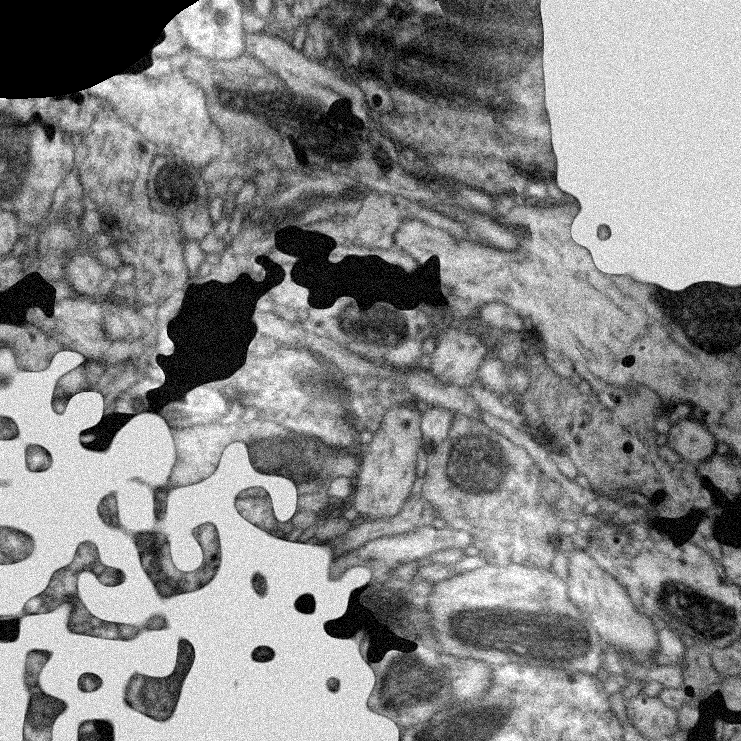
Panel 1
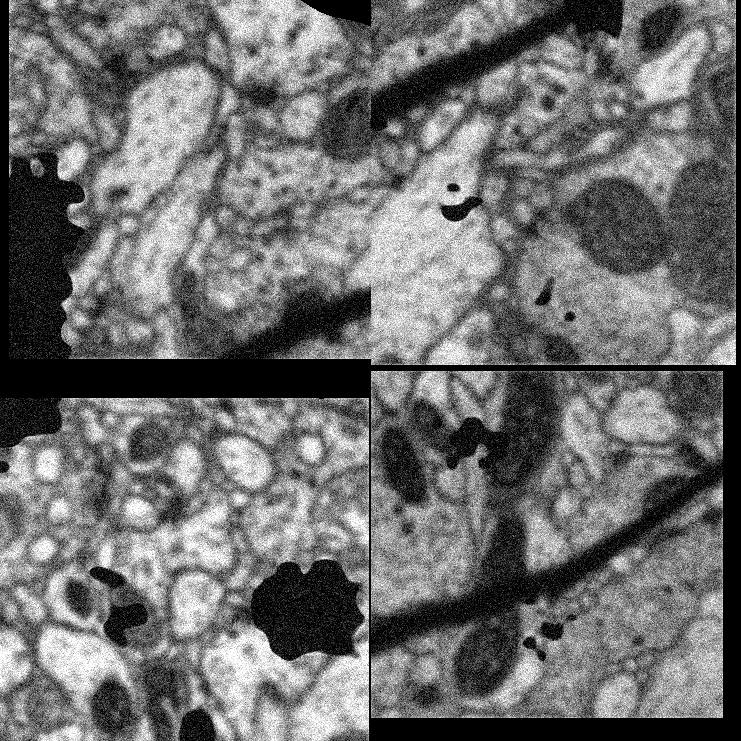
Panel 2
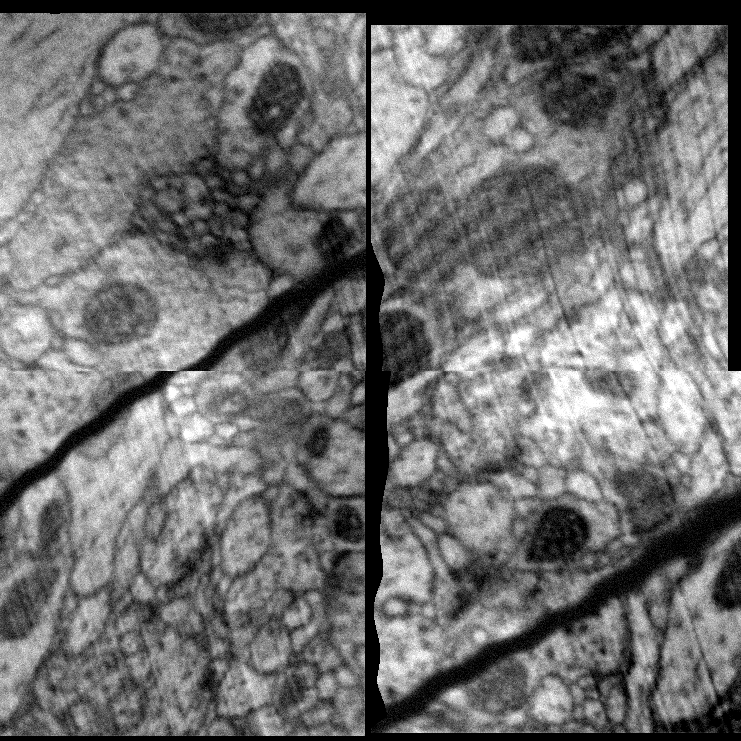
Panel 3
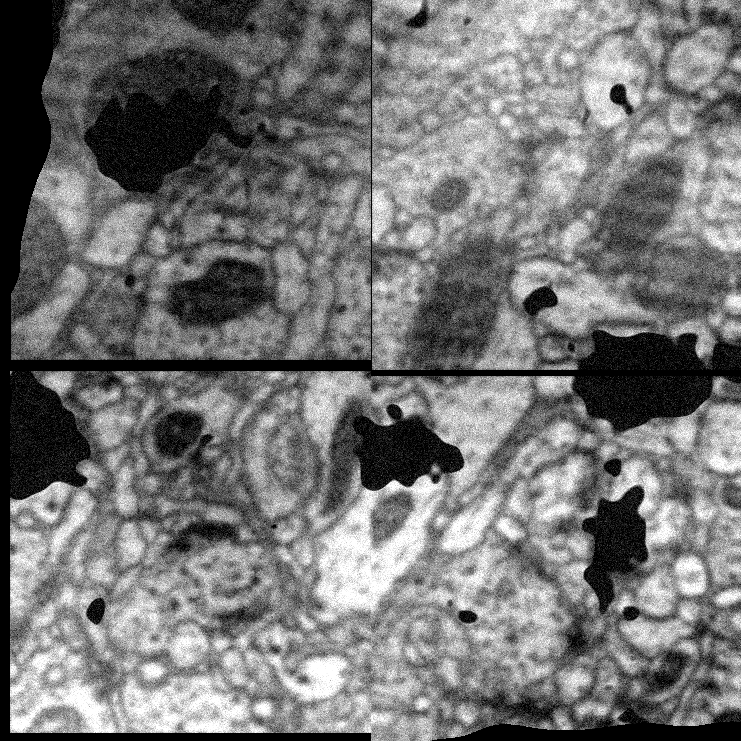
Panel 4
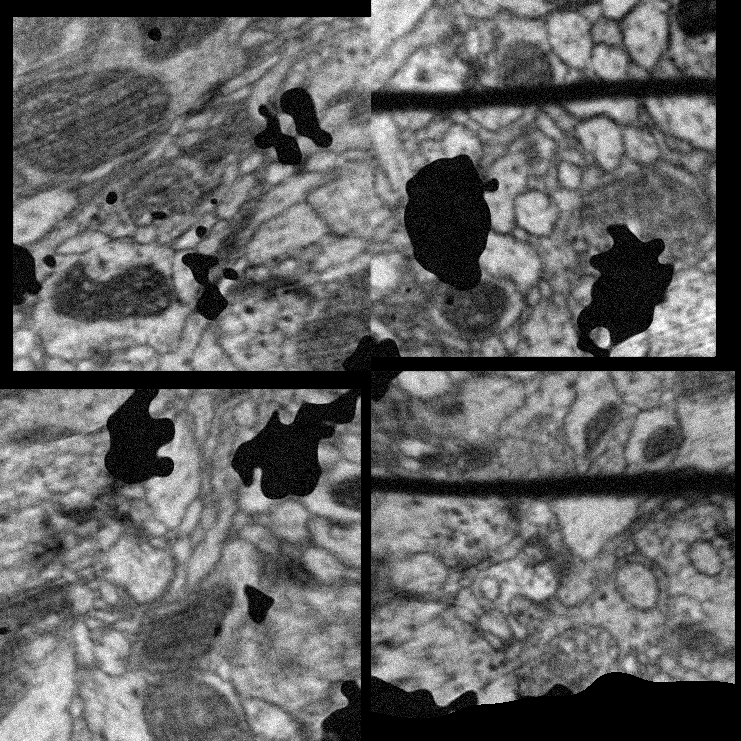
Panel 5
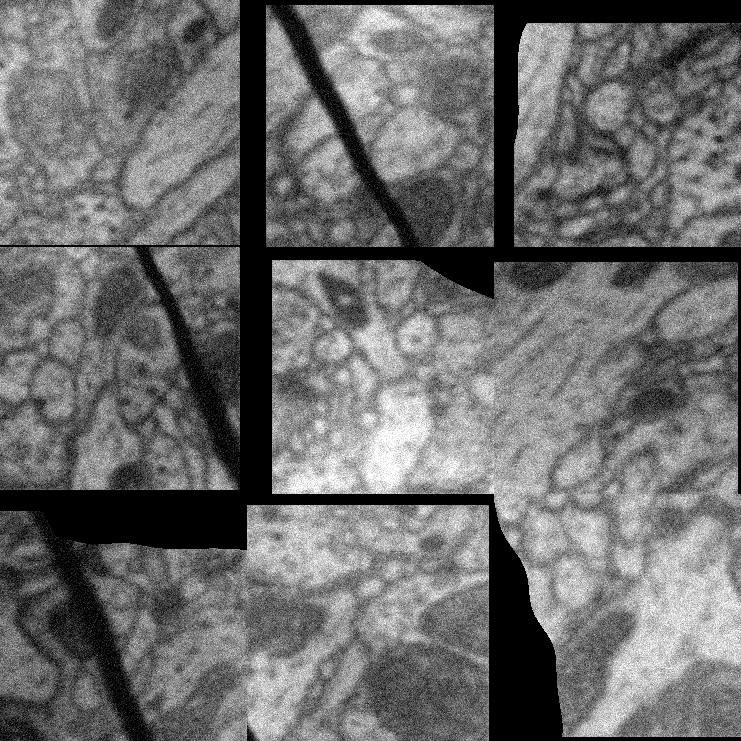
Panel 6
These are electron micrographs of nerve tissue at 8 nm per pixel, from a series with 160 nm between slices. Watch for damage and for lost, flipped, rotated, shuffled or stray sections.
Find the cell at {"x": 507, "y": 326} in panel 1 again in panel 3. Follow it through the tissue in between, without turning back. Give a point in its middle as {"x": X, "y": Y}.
{"x": 677, "y": 317}

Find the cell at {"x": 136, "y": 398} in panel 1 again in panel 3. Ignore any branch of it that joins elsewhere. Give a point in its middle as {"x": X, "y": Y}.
{"x": 46, "y": 507}

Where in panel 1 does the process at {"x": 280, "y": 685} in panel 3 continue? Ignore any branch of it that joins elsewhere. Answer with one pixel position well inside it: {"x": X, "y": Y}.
{"x": 47, "y": 715}

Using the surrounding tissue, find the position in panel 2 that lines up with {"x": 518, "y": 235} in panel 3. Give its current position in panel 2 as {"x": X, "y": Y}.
{"x": 608, "y": 222}

